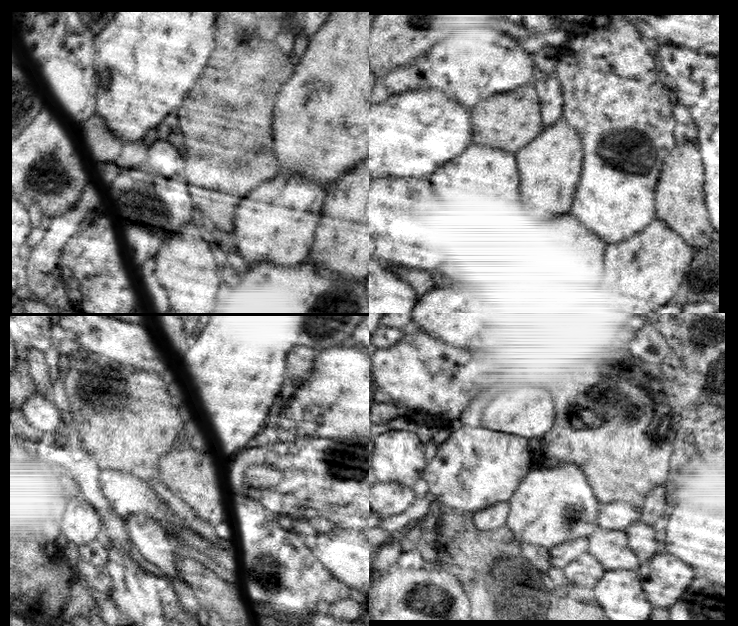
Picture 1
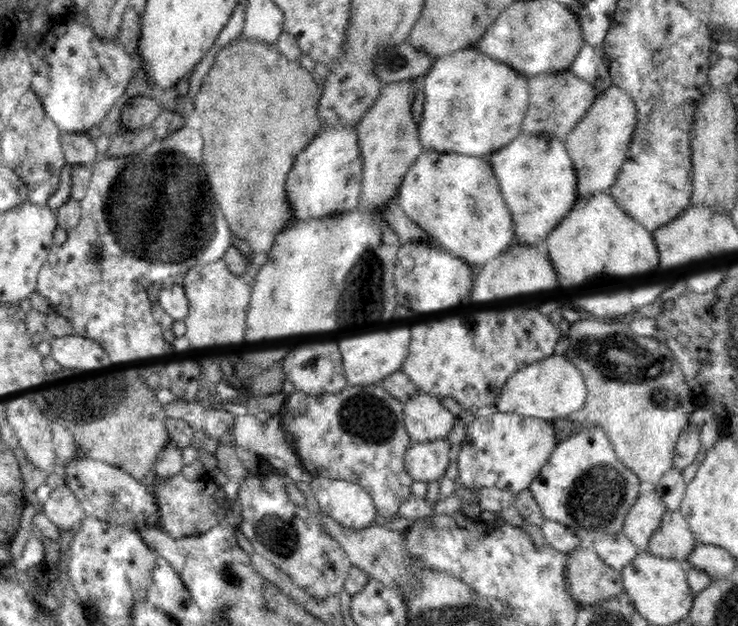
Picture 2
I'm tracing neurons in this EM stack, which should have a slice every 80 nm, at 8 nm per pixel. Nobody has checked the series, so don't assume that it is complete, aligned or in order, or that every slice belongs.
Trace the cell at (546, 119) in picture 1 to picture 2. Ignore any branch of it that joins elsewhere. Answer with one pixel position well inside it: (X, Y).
(589, 66)

